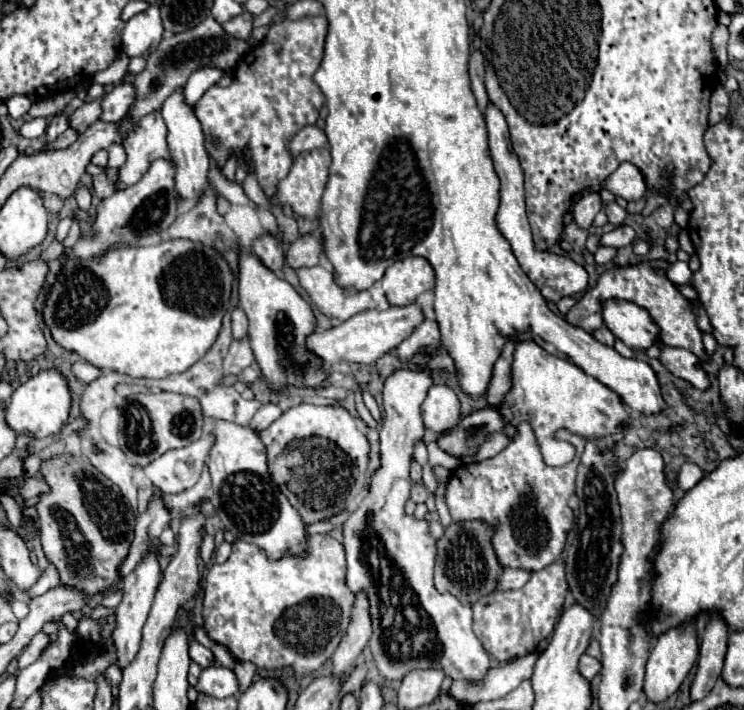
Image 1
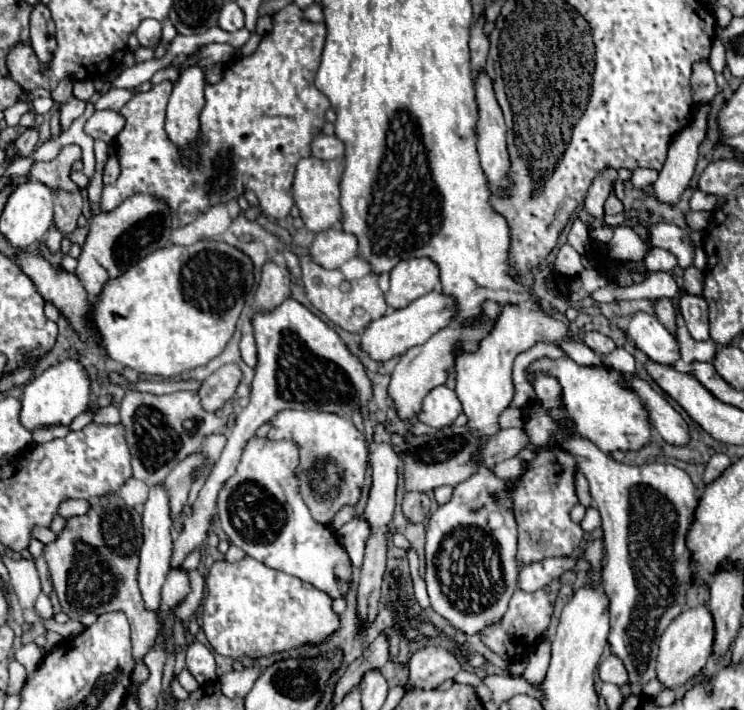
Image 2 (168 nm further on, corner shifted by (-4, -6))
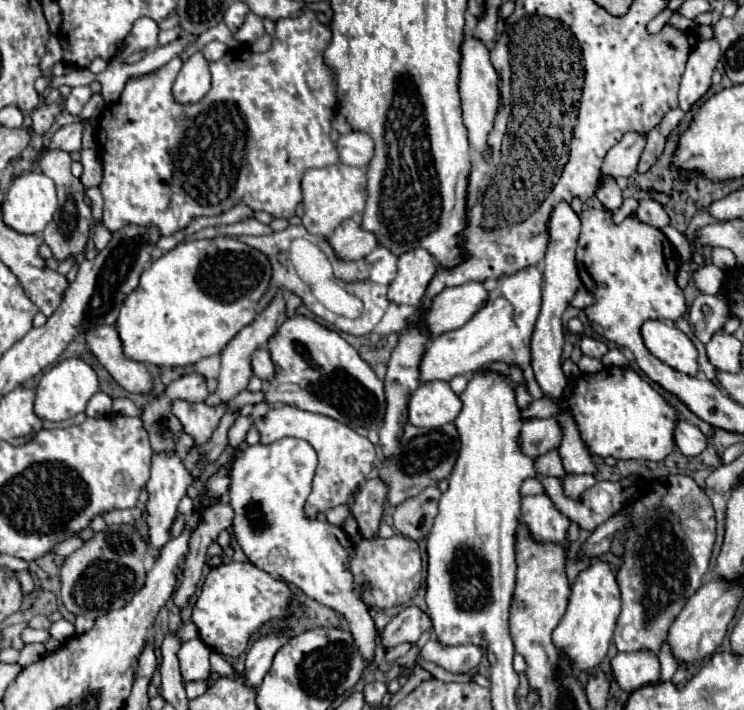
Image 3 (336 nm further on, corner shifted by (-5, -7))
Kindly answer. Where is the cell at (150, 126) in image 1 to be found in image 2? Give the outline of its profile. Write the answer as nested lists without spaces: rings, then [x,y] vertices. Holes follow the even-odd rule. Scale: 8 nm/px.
[[[290,3],[286,5],[284,9],[280,9],[278,13],[272,15],[272,23],[274,23],[274,29],[264,35],[264,39],[260,41],[258,49],[250,55],[250,57],[242,57],[242,59],[236,59],[232,61],[226,69],[224,69],[224,77],[220,83],[216,85],[206,85],[206,91],[204,91],[204,97],[206,97],[206,105],[200,113],[200,141],[198,141],[198,167],[194,169],[186,169],[182,167],[180,163],[180,153],[178,149],[170,143],[166,131],[164,131],[164,117],[166,117],[166,103],[168,103],[168,97],[170,97],[170,81],[162,81],[160,85],[154,85],[150,89],[144,89],[144,91],[138,91],[122,109],[120,113],[126,117],[126,125],[124,129],[118,133],[116,137],[116,143],[120,147],[120,177],[116,183],[112,185],[104,185],[102,189],[102,203],[100,203],[100,209],[102,211],[112,211],[116,205],[120,205],[126,197],[130,195],[136,195],[136,193],[150,193],[150,195],[156,195],[160,199],[164,199],[170,209],[172,209],[172,227],[184,227],[192,221],[196,221],[198,215],[202,215],[204,211],[208,211],[212,205],[216,203],[228,203],[232,199],[232,189],[236,195],[242,195],[246,189],[252,189],[260,201],[260,211],[266,215],[266,217],[272,217],[272,219],[284,219],[292,205],[294,205],[294,199],[292,199],[292,181],[294,181],[294,169],[296,169],[296,163],[302,159],[302,157],[308,157],[310,155],[310,141],[322,133],[322,125],[326,123],[324,119],[324,113],[326,109],[330,107],[330,101],[326,99],[326,95],[322,95],[316,85],[314,85],[314,77],[318,73],[318,65],[320,65],[320,57],[322,57],[322,49],[324,49],[324,39],[326,39],[326,25],[324,23],[310,23],[310,21],[304,21],[302,19],[302,11]]]

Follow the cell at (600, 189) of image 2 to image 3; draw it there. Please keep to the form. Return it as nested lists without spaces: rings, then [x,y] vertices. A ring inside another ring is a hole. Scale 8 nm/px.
[[[627,132],[627,134],[607,152],[601,172],[603,172],[603,174],[609,174],[609,176],[613,176],[613,178],[619,178],[619,176],[629,178],[629,176],[637,170],[641,152],[643,152],[643,148],[645,148],[645,142],[647,142],[647,134]]]

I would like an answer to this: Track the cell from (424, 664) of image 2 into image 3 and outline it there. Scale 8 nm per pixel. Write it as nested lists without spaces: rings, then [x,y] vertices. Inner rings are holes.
[[[431,638],[423,648],[421,648],[421,656],[425,660],[431,660],[439,666],[443,666],[449,672],[471,672],[473,668],[479,666],[481,658],[483,658],[483,648],[477,644],[465,644],[465,646],[451,646],[451,648],[443,648],[441,644],[437,644],[435,638]]]

